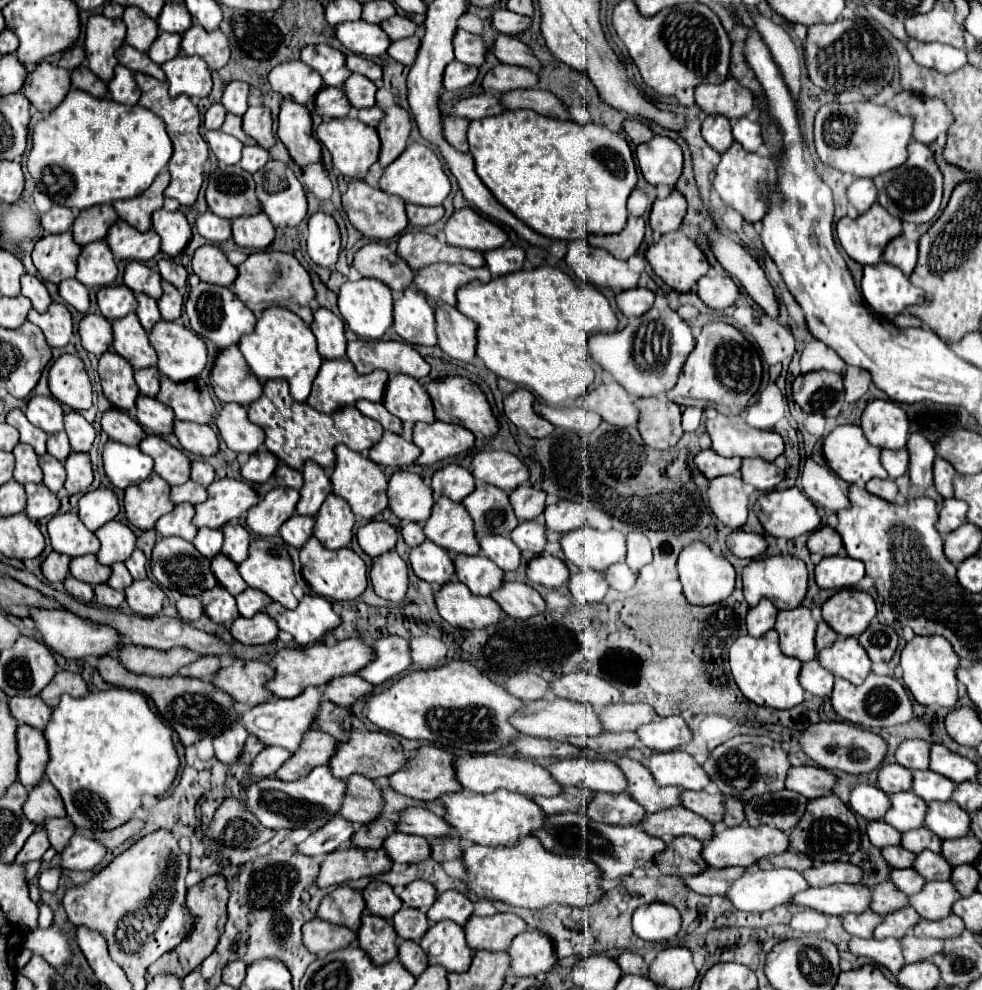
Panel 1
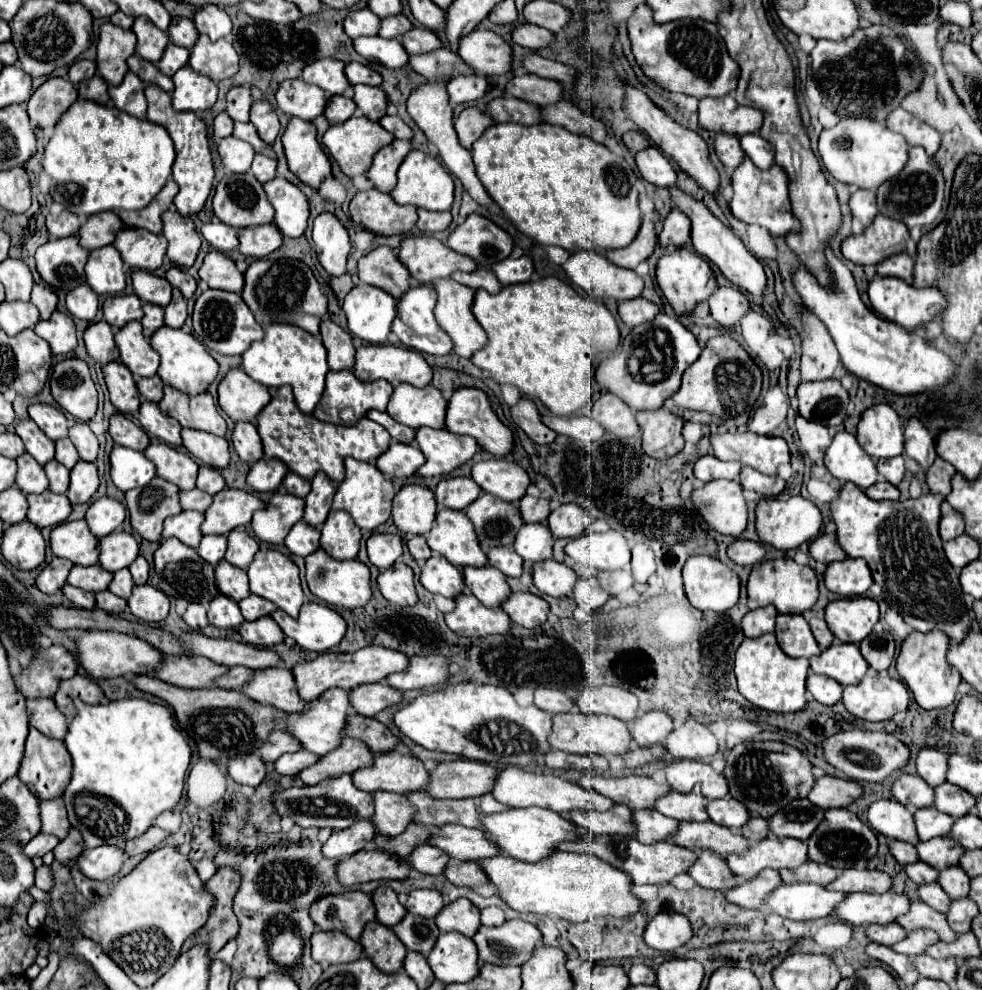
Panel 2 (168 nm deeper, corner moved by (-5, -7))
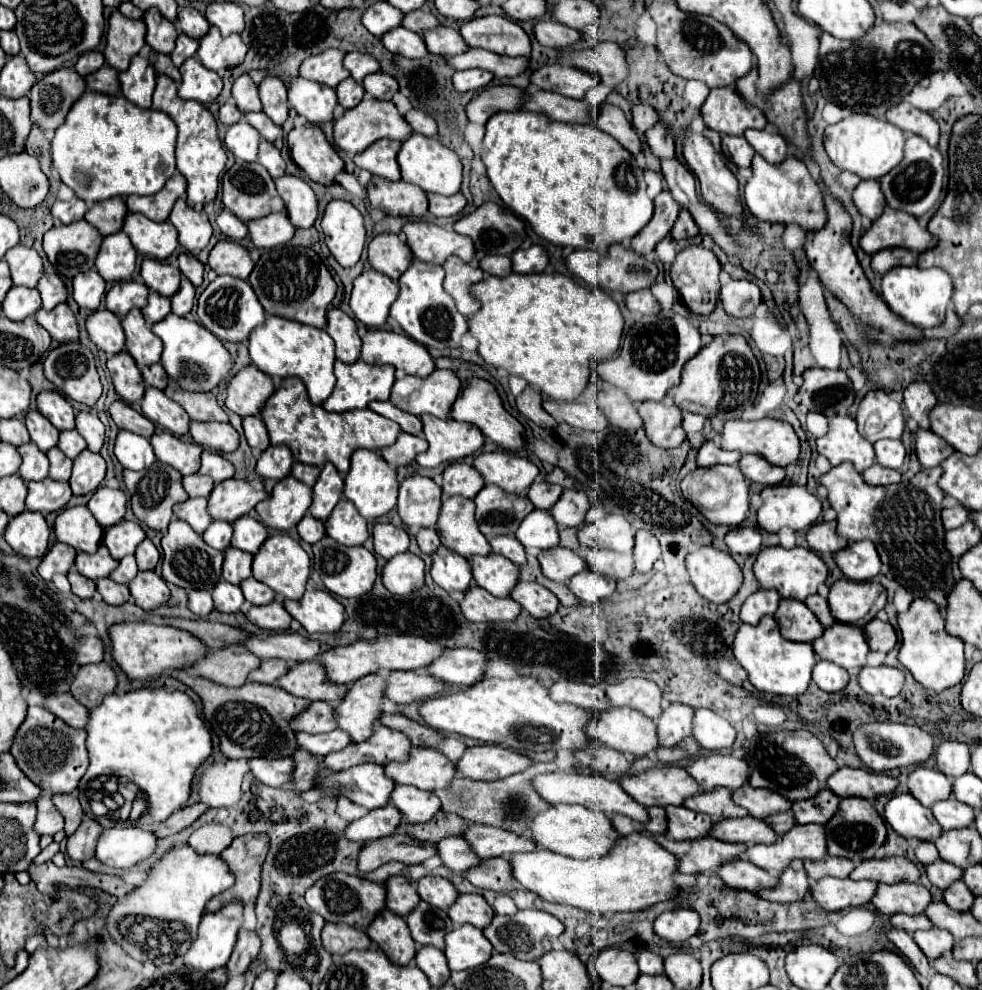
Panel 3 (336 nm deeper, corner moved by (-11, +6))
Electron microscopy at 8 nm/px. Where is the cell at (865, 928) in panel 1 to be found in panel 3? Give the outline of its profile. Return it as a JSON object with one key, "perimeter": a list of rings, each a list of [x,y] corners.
{"perimeter":[[[891,915],[891,925],[897,929],[903,929],[907,933],[913,933],[917,929],[929,929],[931,921],[925,915]]]}

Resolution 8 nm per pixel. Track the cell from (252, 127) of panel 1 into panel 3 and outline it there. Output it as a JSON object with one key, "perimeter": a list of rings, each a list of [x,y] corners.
{"perimeter":[[[267,77],[259,85],[259,99],[263,103],[263,113],[275,123],[283,125],[289,113],[287,107],[287,87],[277,77]]]}

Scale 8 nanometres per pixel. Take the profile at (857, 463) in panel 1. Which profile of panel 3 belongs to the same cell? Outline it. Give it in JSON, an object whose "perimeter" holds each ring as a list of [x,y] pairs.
{"perimeter":[[[835,415],[829,421],[829,433],[817,439],[817,451],[825,455],[831,465],[841,465],[845,461],[853,463],[859,473],[875,463],[873,445],[861,437],[855,419],[843,415]]]}

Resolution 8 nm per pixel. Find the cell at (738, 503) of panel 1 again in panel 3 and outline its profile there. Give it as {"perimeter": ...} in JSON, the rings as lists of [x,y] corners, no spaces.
{"perimeter":[[[713,465],[707,469],[697,467],[693,473],[683,477],[681,489],[683,489],[683,497],[691,501],[715,525],[737,527],[747,517],[749,485],[743,473],[739,471],[739,467],[731,467],[731,465]]]}

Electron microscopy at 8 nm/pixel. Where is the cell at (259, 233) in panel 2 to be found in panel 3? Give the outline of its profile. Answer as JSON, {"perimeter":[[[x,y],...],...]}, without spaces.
{"perimeter":[[[285,211],[253,219],[247,223],[247,227],[253,245],[259,249],[273,249],[277,245],[283,245],[295,233],[295,227],[291,227],[291,221],[287,219]]]}

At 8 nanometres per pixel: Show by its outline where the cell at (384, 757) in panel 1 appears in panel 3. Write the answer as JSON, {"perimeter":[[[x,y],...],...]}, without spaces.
{"perimeter":[[[413,747],[409,751],[409,759],[403,761],[403,763],[385,763],[385,775],[389,779],[393,779],[395,783],[403,783],[403,785],[413,785],[413,787],[419,787],[419,789],[425,789],[425,791],[435,791],[435,789],[443,789],[449,785],[449,781],[453,779],[455,775],[455,765],[445,757],[441,755],[439,751],[435,749],[423,749],[423,747]]]}

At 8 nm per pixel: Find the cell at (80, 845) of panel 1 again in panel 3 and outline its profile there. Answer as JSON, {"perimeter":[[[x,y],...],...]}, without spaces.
{"perimeter":[[[139,827],[107,829],[97,839],[95,857],[109,867],[133,867],[147,859],[157,845],[157,837],[151,831]]]}

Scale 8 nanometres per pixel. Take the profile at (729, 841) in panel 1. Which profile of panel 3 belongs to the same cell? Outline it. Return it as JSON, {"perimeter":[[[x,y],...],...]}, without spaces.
{"perimeter":[[[795,825],[771,845],[751,845],[745,855],[769,873],[781,873],[791,859],[821,859],[827,853],[823,825]]]}

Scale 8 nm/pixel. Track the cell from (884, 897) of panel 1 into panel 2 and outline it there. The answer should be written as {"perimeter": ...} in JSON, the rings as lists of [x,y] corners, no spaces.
{"perimeter":[[[911,902],[909,912],[905,916],[899,916],[897,922],[907,932],[919,930],[919,928],[929,928],[929,930],[935,930],[943,942],[955,942],[957,940],[957,934],[949,928],[945,914],[925,906],[923,902]]]}

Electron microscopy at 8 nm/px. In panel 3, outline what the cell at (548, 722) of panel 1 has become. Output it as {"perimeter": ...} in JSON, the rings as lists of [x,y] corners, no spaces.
{"perimeter":[[[609,707],[599,715],[591,711],[587,735],[611,749],[633,755],[647,755],[659,747],[655,721],[631,707]]]}

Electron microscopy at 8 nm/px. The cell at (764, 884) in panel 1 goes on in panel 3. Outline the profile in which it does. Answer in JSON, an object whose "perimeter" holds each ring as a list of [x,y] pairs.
{"perimeter":[[[823,877],[811,885],[811,897],[825,911],[839,911],[845,907],[867,905],[875,893],[875,887],[875,881]]]}

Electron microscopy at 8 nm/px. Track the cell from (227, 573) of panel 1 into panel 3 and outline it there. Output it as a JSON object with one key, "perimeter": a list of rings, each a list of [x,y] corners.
{"perimeter":[[[229,547],[225,551],[225,561],[223,561],[223,579],[233,585],[239,585],[247,577],[251,577],[251,561],[253,561],[251,553]]]}

